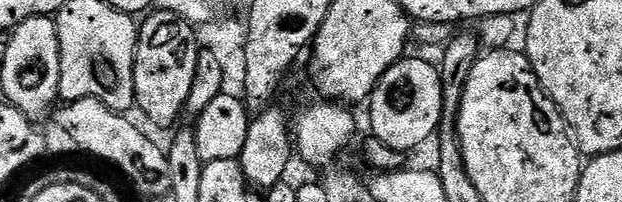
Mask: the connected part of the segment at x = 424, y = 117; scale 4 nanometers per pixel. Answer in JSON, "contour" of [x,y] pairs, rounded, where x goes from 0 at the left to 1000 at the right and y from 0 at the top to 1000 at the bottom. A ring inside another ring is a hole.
{"contour":[[[645,287],[638,317],[627,327],[627,347],[621,347],[621,366],[614,366],[590,520],[592,574],[598,589],[596,668],[621,703],[621,723],[651,762],[661,757],[661,733],[685,708],[693,673],[696,688],[711,584],[711,406],[706,332],[688,297],[656,292]]]}

